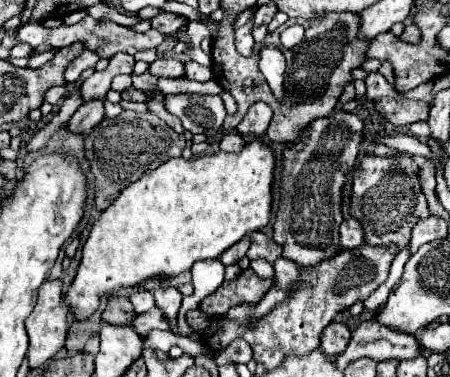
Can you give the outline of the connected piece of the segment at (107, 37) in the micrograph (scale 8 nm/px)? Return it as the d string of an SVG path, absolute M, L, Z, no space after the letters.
M91 16L83 18L81 22L77 22L77 24L73 24L73 26L61 24L61 26L57 26L57 28L45 28L43 24L35 24L35 22L33 22L33 24L25 24L25 26L21 26L21 28L17 30L17 38L19 38L21 42L33 46L33 48L37 48L39 44L45 42L45 44L49 44L51 48L57 48L57 50L63 48L63 46L71 46L71 44L75 44L75 42L81 42L87 50L95 52L99 58L113 58L117 52L135 54L137 50L143 50L143 48L157 48L157 46L165 40L165 36L163 36L161 32L155 32L153 28L147 30L147 32L143 32L143 34L139 34L139 32L127 28L127 26L119 26L119 24L109 22L109 20L95 20L95 18L91 18Z

